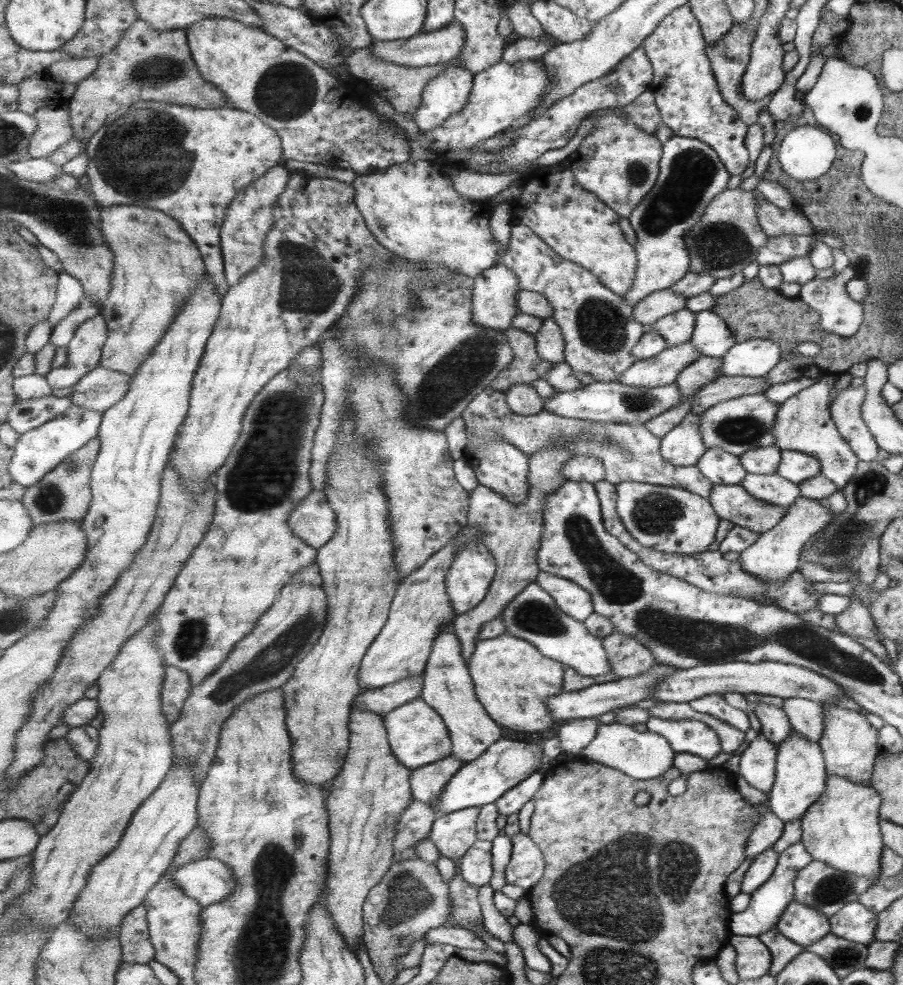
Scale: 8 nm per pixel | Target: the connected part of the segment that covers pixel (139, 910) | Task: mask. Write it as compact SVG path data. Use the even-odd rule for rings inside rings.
M144 905L134 908L123 920L120 942L125 962L148 964L156 959L155 946L151 943L148 911Z

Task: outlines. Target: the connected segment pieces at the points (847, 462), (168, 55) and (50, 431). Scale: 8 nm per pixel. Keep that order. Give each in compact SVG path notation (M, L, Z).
M822 376L816 384L801 389L782 402L775 412L771 435L774 445L781 451L793 450L793 452L803 452L814 457L819 462L819 475L827 478L833 486L840 489L851 478L859 461L847 446L847 442L837 433L830 417L829 386L830 381L835 379L836 377Z
M141 19L127 30L113 52L98 58L98 67L77 86L70 107L72 127L74 138L86 146L108 116L120 108L131 108L140 101L191 105L195 108L230 107L223 90L215 87L213 82L204 80L199 72L185 30L155 30Z
M73 404L67 412L56 416L43 426L21 435L19 443L15 447L15 457L11 459L10 465L10 474L14 478L14 482L25 488L41 483L63 460L70 459L99 436L103 415L102 412Z

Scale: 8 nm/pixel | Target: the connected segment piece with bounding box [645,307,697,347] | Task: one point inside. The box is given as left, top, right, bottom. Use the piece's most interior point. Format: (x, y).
(677, 328)

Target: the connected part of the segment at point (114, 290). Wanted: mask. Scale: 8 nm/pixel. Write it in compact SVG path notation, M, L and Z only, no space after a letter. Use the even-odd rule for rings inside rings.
M135 205L102 207L102 227L103 237L107 238L113 248L115 260L110 295L101 308L109 329L101 366L124 372L131 380L138 373L142 362L153 354L154 348L166 335L182 306L198 291L208 270L194 237L183 229L178 220L165 212Z

